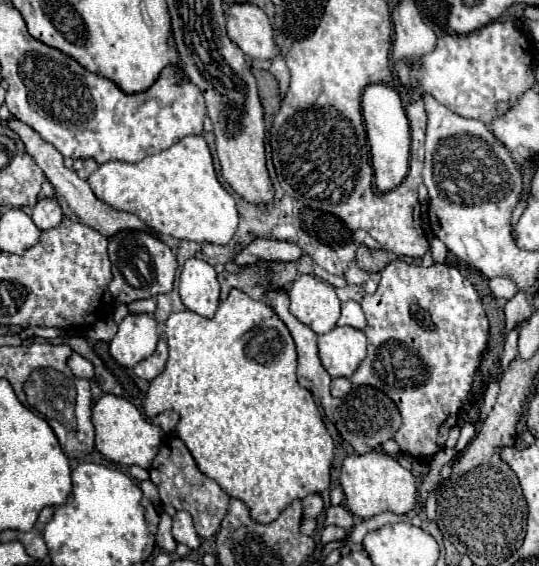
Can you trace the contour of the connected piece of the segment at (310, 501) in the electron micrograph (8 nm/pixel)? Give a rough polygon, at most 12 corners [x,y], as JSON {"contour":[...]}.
{"contour":[[321,494],[303,498],[303,516],[319,518],[325,504]]}

